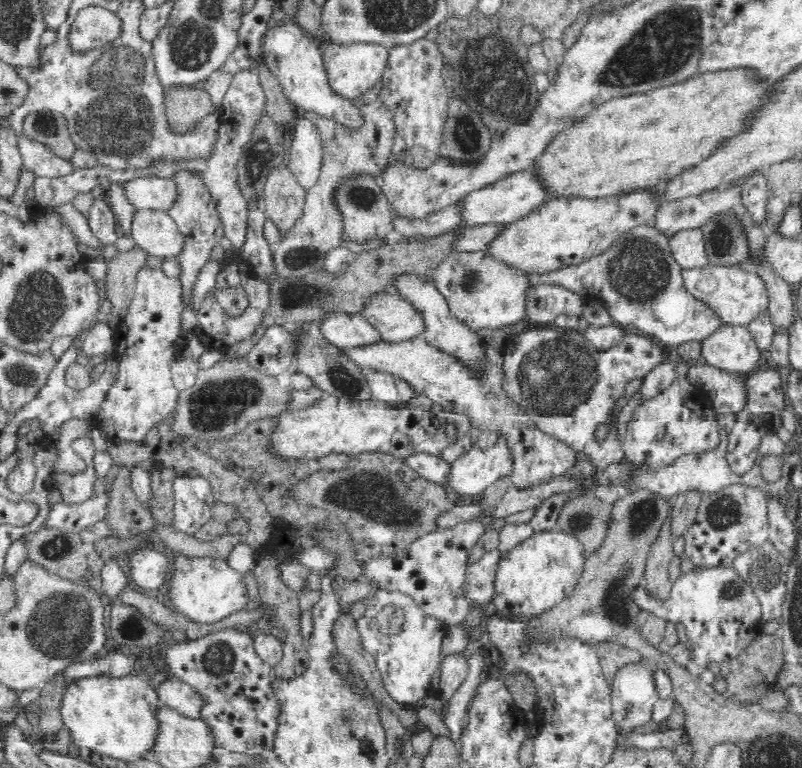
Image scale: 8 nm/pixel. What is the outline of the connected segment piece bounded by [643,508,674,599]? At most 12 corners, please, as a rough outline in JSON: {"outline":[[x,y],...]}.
{"outline":[[670,517],[649,552],[643,590],[668,596],[668,566],[674,556]]}

